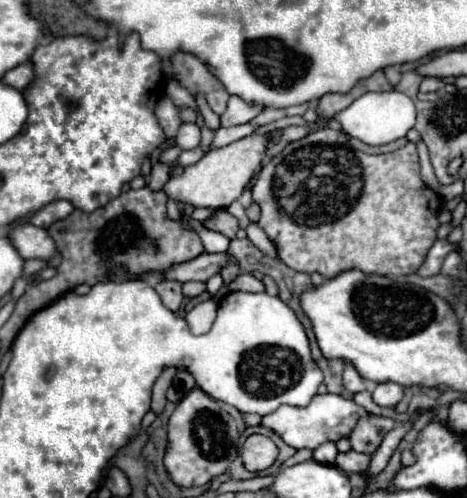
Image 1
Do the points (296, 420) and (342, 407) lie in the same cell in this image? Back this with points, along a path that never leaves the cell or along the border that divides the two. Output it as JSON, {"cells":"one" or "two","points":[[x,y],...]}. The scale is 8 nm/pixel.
{"cells":"one","points":[[319,413]]}

